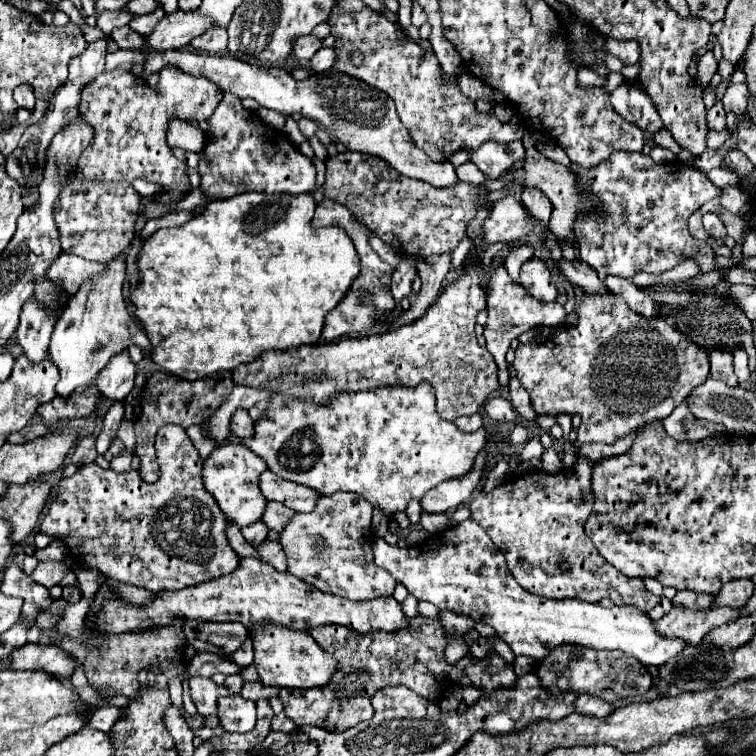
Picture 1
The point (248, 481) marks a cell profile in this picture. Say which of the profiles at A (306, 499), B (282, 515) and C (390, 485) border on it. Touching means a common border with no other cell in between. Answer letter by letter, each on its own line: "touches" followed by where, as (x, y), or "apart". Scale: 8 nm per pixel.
A: touches (260, 487)
B: touches (264, 511)
C: touches (255, 454)

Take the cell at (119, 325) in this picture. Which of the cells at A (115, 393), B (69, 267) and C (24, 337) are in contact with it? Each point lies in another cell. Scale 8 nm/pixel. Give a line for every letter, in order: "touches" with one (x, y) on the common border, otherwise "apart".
A: touches (110, 359)
B: touches (88, 279)
C: touches (54, 327)

